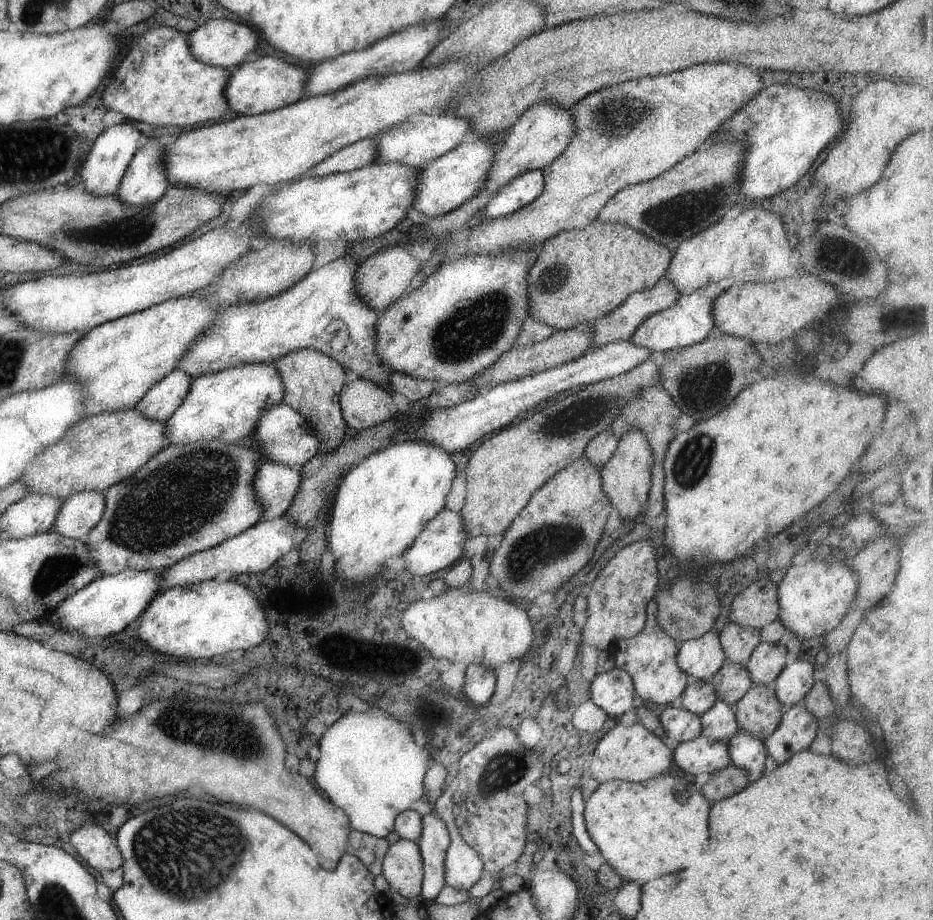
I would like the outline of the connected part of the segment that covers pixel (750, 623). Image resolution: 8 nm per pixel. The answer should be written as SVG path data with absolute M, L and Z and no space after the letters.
M762 578L739 591L729 604L728 620L743 628L760 629L778 613L776 586Z

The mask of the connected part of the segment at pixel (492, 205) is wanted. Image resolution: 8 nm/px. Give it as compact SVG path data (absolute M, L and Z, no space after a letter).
M531 169L502 186L484 206L481 217L494 219L530 203L542 190L544 180L540 169Z

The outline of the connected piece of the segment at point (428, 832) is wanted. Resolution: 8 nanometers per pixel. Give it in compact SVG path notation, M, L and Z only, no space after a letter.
M434 811L421 817L421 830L415 842L422 858L420 894L430 901L441 892L444 884L444 854L450 843L446 824Z

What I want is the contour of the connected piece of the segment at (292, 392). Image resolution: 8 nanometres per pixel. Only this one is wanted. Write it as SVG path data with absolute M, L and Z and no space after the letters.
M306 348L280 356L273 361L281 377L284 393L282 402L298 412L318 438L318 452L329 453L340 445L349 432L343 420L338 396L345 382L343 367L330 356Z

